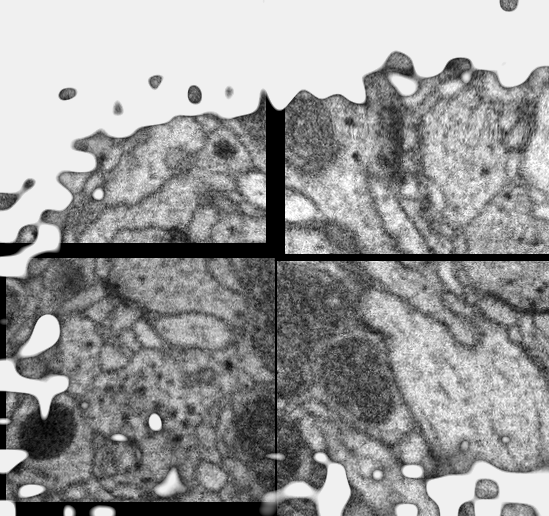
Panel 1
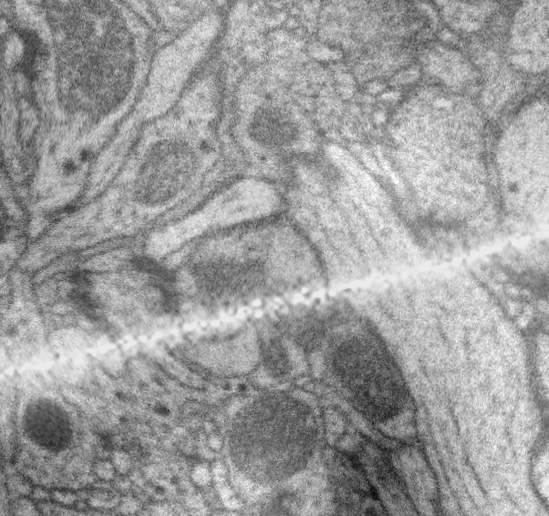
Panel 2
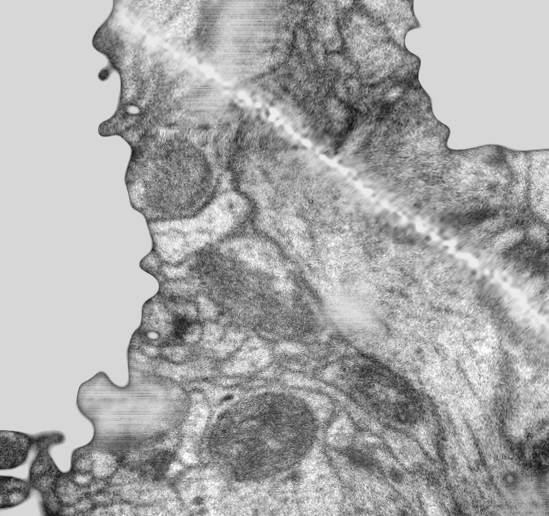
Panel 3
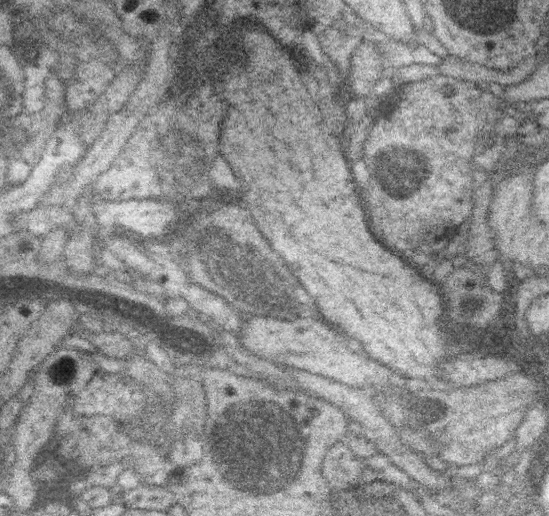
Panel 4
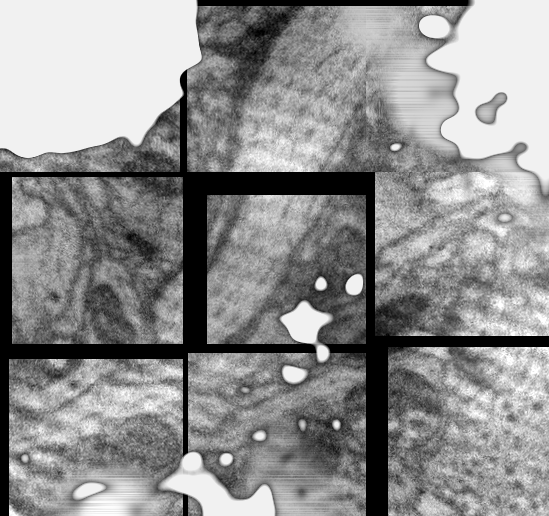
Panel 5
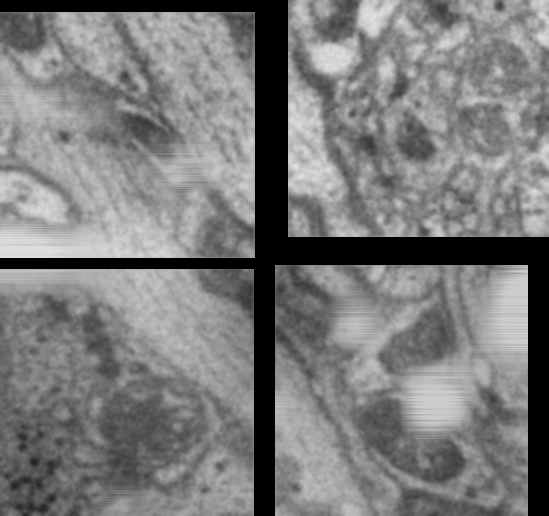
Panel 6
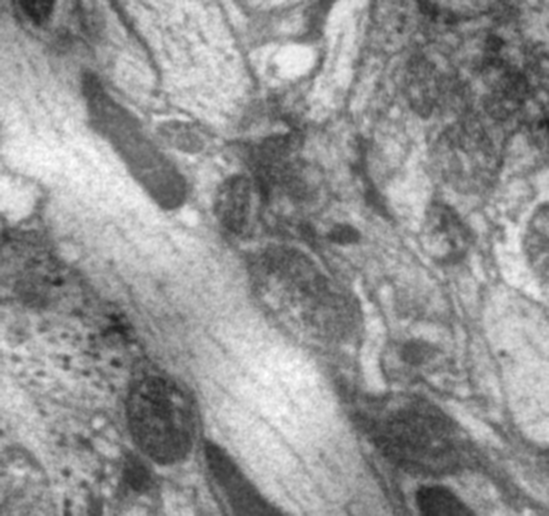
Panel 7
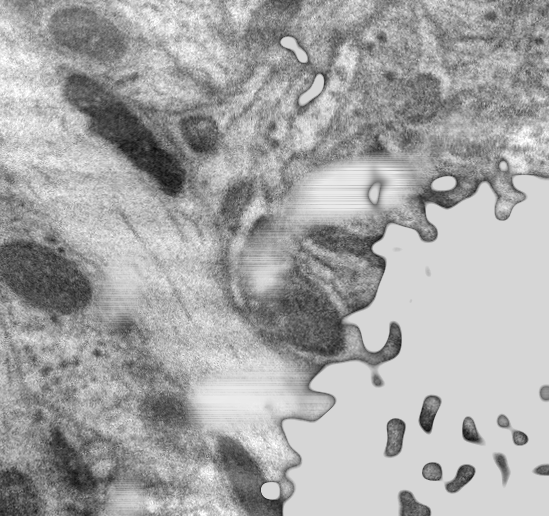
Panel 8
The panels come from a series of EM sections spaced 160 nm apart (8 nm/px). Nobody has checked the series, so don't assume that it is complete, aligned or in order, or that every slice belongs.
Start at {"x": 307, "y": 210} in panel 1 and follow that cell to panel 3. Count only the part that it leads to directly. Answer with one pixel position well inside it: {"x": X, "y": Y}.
{"x": 170, "y": 240}

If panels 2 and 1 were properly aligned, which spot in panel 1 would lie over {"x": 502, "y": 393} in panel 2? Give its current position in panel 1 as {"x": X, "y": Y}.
{"x": 508, "y": 386}

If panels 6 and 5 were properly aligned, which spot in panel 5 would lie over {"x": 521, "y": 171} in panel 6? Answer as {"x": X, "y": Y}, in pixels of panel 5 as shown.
{"x": 48, "y": 187}

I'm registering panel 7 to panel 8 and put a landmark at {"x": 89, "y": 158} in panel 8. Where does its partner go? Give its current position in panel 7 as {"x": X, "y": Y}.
{"x": 93, "y": 165}

